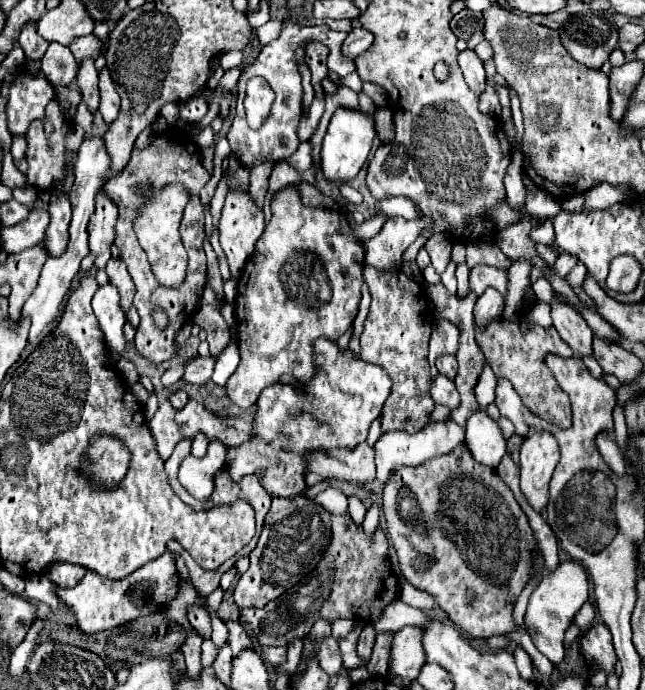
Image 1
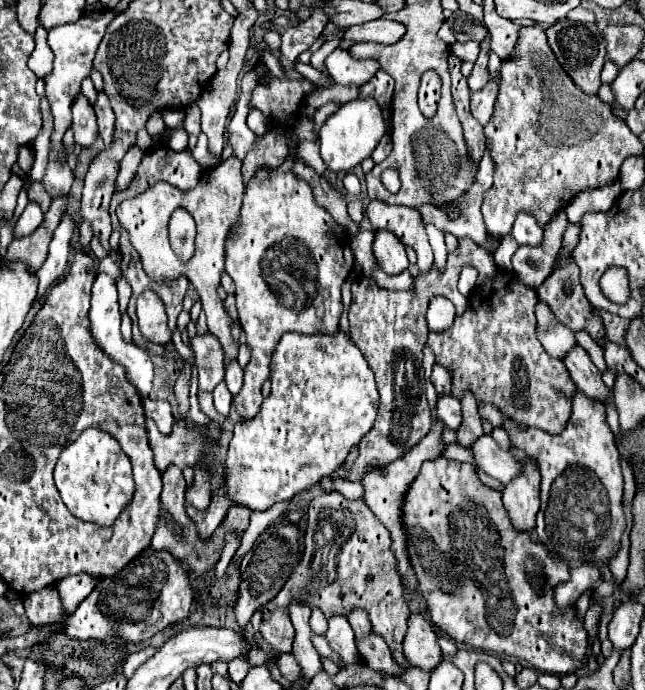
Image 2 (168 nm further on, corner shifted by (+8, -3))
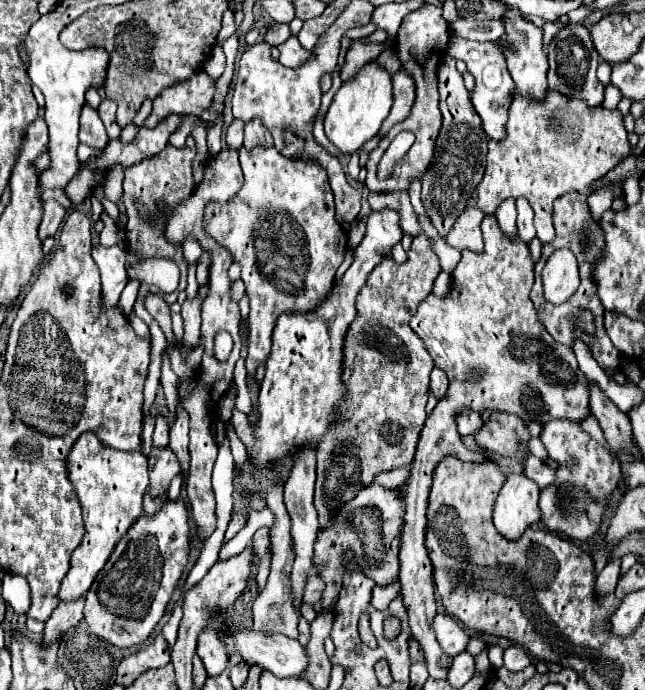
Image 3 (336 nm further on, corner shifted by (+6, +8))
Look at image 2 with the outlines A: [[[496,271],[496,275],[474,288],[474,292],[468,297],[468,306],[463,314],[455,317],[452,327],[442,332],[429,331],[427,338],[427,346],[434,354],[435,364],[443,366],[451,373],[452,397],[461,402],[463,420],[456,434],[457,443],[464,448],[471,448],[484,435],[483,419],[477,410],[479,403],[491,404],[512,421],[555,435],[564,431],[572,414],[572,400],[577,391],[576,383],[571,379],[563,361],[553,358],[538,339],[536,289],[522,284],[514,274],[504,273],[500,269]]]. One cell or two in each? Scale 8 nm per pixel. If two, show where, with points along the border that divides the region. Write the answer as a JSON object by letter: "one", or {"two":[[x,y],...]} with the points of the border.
{"A":{"two":[[460,400],[469,390],[477,404]]}}

